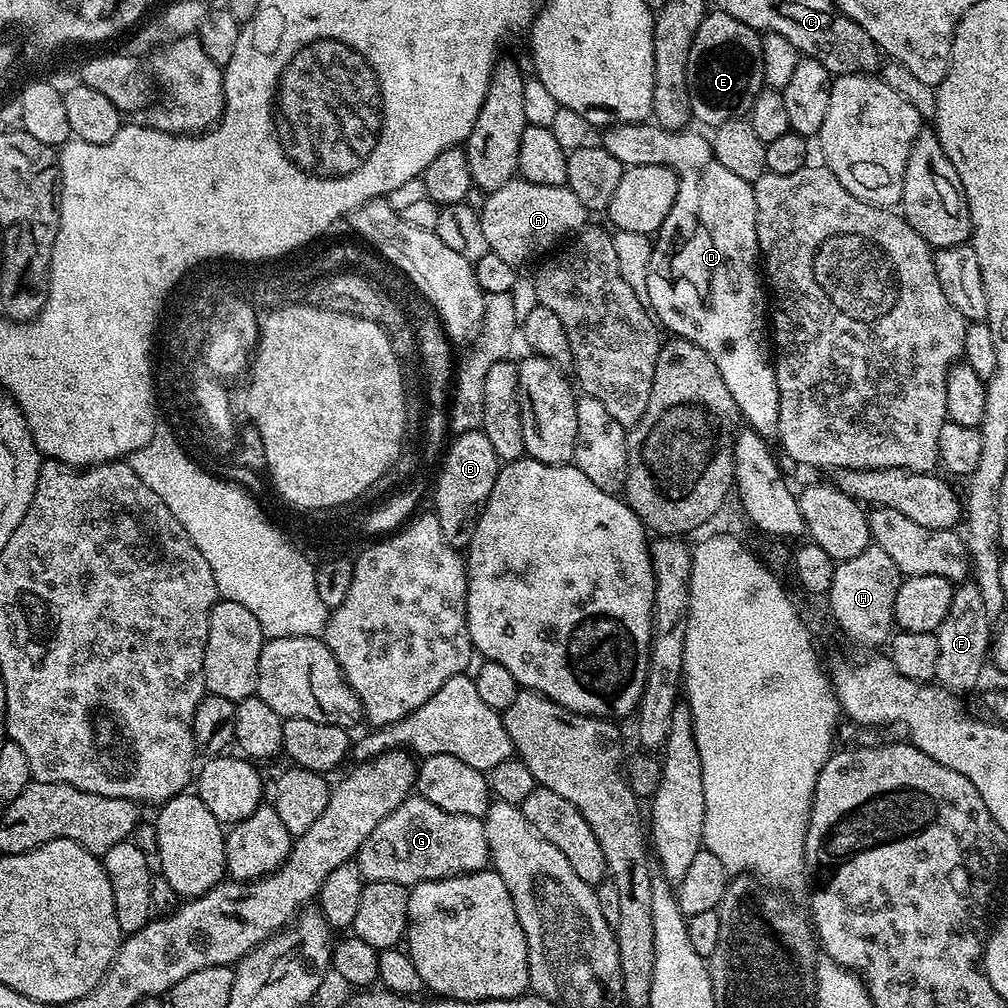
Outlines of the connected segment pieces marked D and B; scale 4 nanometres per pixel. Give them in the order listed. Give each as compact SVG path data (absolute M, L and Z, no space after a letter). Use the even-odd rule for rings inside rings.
M654 122L616 124L611 125L603 131L602 136L604 136L604 140L602 140L602 147L610 154L614 154L614 158L618 158L618 162L625 166L667 164L668 167L673 168L676 172L676 176L680 180L678 182L676 197L670 206L670 214L666 214L666 222L662 222L660 231L655 233L652 253L650 254L650 270L646 270L647 307L650 309L653 317L665 329L668 327L672 331L669 333L673 337L694 342L694 346L702 346L702 350L706 350L706 354L710 354L710 358L714 358L714 366L718 366L718 374L722 374L722 382L726 382L726 390L730 390L730 394L740 411L743 423L756 431L758 435L765 438L772 438L776 436L776 431L778 430L778 410L780 409L780 403L778 402L776 365L774 363L773 353L770 351L770 304L766 299L766 284L762 279L761 265L758 263L760 260L760 247L758 246L758 230L756 229L754 190L749 181L738 178L738 174L726 170L726 166L722 166L722 162L718 162L718 158L712 149L711 139L707 135L702 136L693 130L695 129L687 128L678 131L667 131L657 126Z
M483 430L462 433L452 441L453 444L448 444L443 453L444 465L436 476L434 514L438 518L438 526L442 526L442 538L446 538L451 548L464 550L470 538L474 538L476 519L486 506L486 498L490 498L490 490L494 490L494 478L498 478L502 461L498 454L494 454L494 446Z

